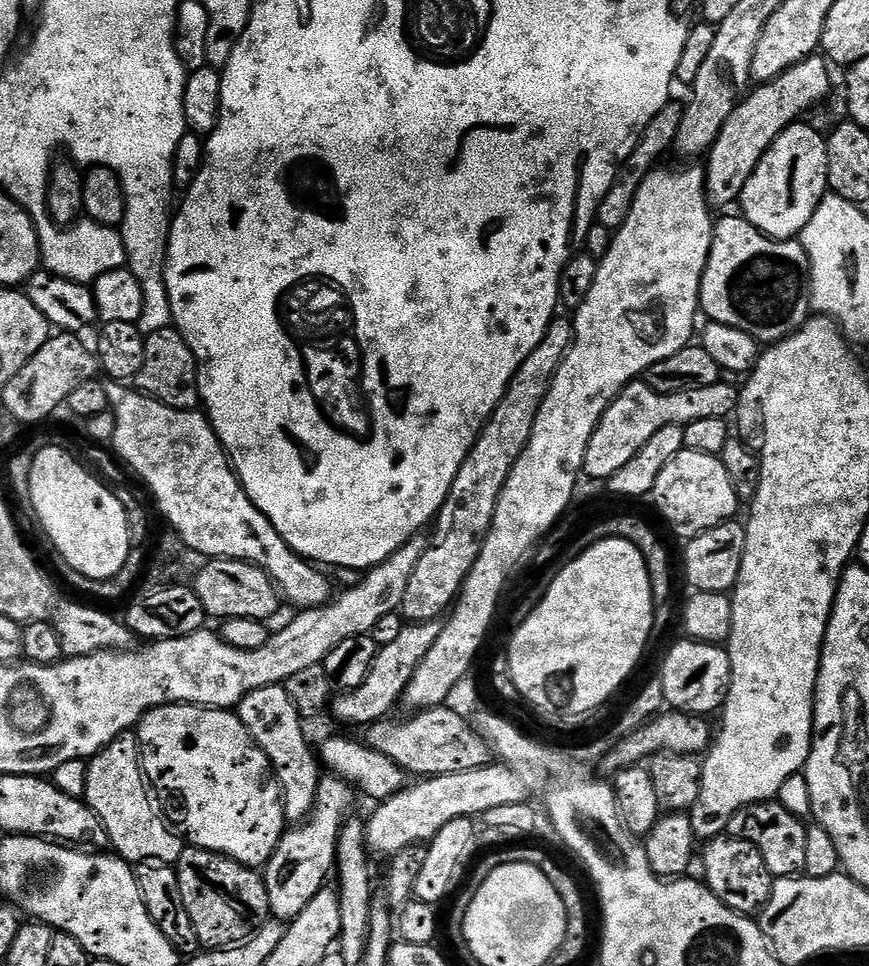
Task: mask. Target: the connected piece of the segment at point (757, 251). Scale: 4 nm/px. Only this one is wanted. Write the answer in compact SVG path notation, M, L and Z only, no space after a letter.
M743 215L724 216L715 221L712 230L712 245L710 246L710 254L708 261L704 267L702 274L702 282L700 283L700 312L708 315L707 319L714 324L725 324L726 326L734 326L734 330L746 330L746 334L750 334L761 345L776 344L779 340L784 340L791 334L797 332L804 323L809 320L812 312L812 277L810 276L810 262L806 250L800 245L799 239L791 240L772 240L769 236L761 234L749 220L745 220Z

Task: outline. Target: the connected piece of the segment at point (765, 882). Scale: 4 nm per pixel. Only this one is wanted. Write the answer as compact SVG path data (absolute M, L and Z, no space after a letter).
M721 834L707 841L702 848L702 856L704 852L704 876L703 883L707 884L708 889L718 898L718 902L722 902L730 910L741 914L756 914L763 908L764 904L770 898L772 893L772 885L774 878L770 874L770 870L766 866L766 861L762 858L762 854L758 854L758 846L754 846L750 842L746 842L737 836Z

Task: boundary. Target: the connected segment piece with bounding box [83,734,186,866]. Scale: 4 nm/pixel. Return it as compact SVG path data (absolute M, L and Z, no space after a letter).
M125 734L114 738L114 742L107 744L88 760L83 799L92 807L92 813L100 819L103 835L112 843L111 851L129 864L135 866L155 862L174 866L183 854L185 841L165 823L161 813L154 807L140 762L140 741L135 735Z

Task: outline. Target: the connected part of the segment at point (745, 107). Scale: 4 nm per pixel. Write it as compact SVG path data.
M823 55L808 57L800 64L795 64L778 78L766 84L753 87L740 104L726 118L726 126L718 134L714 146L706 154L704 185L708 191L708 202L713 209L719 210L727 204L735 205L740 199L750 174L766 154L766 150L792 124L797 123L815 104L820 104L832 88L832 76L828 73L830 64Z

